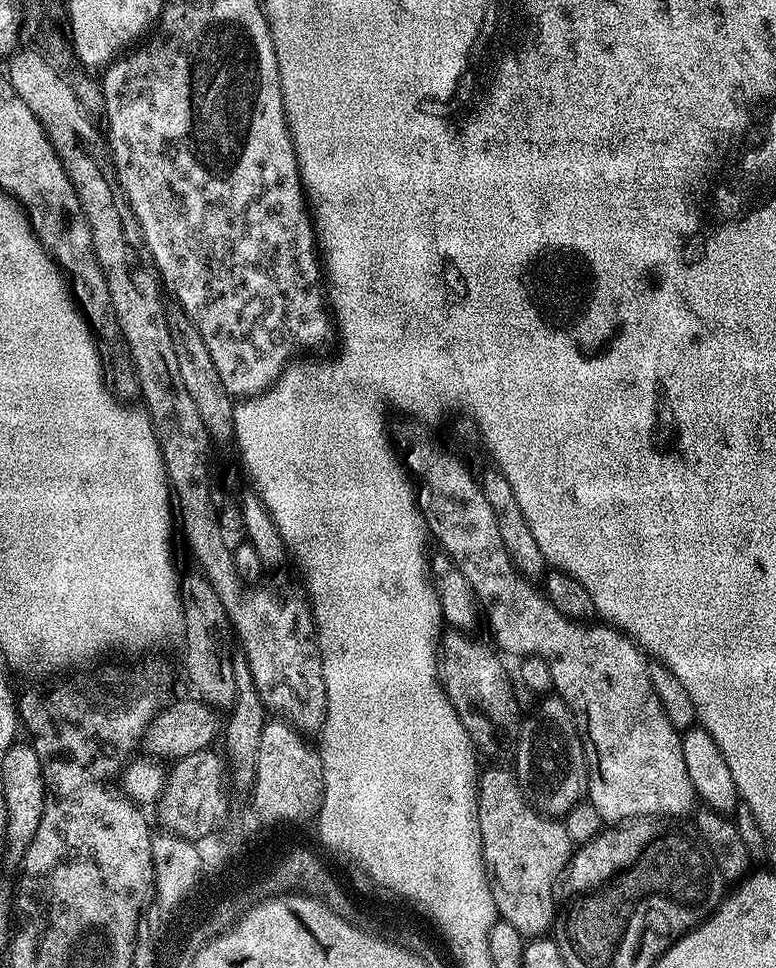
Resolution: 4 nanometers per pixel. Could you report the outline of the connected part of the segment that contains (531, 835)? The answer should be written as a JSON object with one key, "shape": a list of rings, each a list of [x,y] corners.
{"shape":[[[488,766],[478,776],[478,830],[482,834],[484,865],[494,894],[499,919],[510,922],[526,938],[540,938],[553,927],[558,903],[558,881],[572,858],[574,845],[559,819],[541,816],[524,799],[515,775],[504,766]]]}

